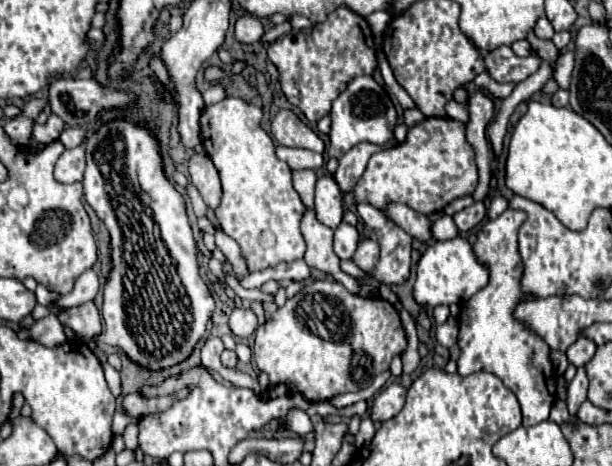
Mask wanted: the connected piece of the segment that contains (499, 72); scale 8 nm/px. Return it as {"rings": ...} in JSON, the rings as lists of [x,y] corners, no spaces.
{"rings":[[[500,47],[486,55],[486,69],[490,77],[498,83],[508,83],[508,81],[520,83],[528,75],[532,75],[540,67],[540,63],[542,59],[538,55],[530,55],[522,59],[514,55],[510,47]]]}

